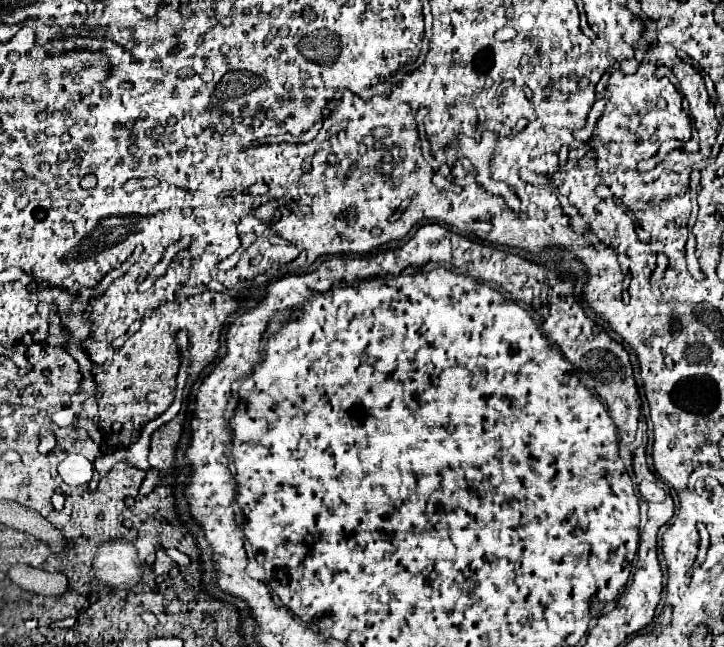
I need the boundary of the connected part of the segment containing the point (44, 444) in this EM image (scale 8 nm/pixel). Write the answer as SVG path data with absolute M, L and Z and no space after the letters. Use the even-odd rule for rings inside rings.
M46 424L39 432L39 445L38 451L43 455L49 453L56 446L56 438L52 431L51 424Z

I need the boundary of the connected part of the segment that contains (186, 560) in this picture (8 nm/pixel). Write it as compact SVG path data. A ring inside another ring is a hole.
M157 545L156 547L158 547L158 550L164 550L164 552L179 566L188 566L191 563L190 557L177 549L164 549L161 545Z

